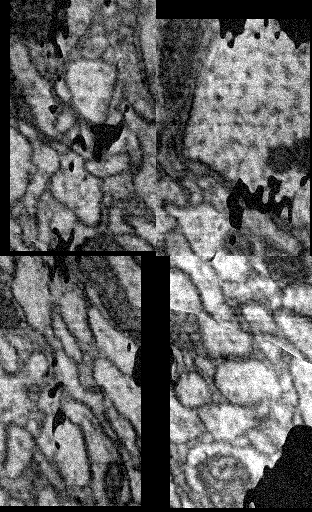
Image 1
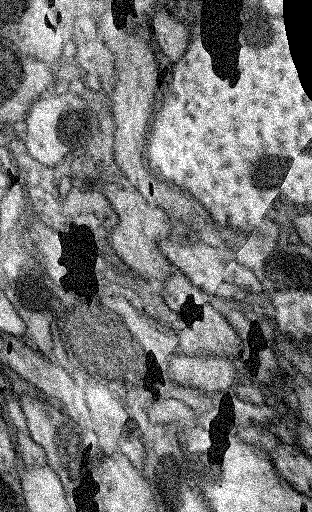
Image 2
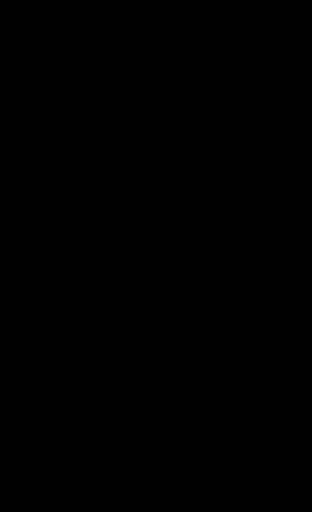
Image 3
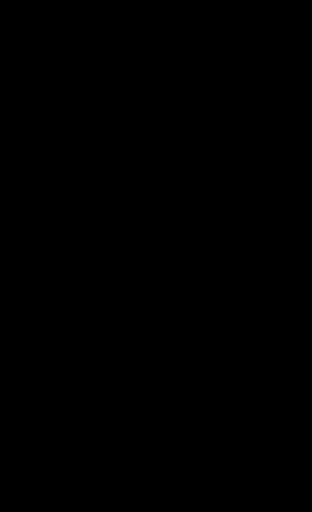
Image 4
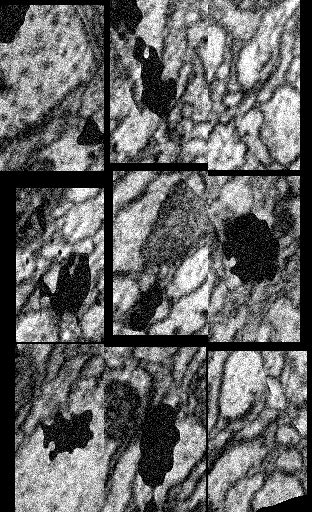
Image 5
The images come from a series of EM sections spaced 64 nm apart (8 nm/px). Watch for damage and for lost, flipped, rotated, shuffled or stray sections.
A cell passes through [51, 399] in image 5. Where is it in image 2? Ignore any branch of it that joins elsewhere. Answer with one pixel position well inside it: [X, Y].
[294, 466]

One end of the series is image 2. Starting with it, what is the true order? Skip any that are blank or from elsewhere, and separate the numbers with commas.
2, 5, 1

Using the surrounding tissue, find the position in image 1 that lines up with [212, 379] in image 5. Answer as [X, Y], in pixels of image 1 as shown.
[99, 452]

